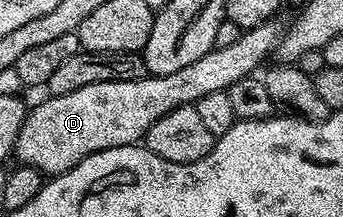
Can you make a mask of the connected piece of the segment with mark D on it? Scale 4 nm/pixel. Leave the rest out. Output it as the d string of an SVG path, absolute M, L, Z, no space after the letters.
M270 20L244 31L235 44L211 49L207 56L187 64L187 68L179 68L179 72L171 72L171 76L107 80L103 84L87 84L87 88L67 92L67 96L46 97L45 102L25 115L17 137L16 161L46 176L56 176L75 168L75 164L95 152L140 143L159 116L167 116L167 112L180 106L192 106L210 92L228 91L235 80L256 75L266 65L265 57L278 49L283 37L283 30L275 23Z

